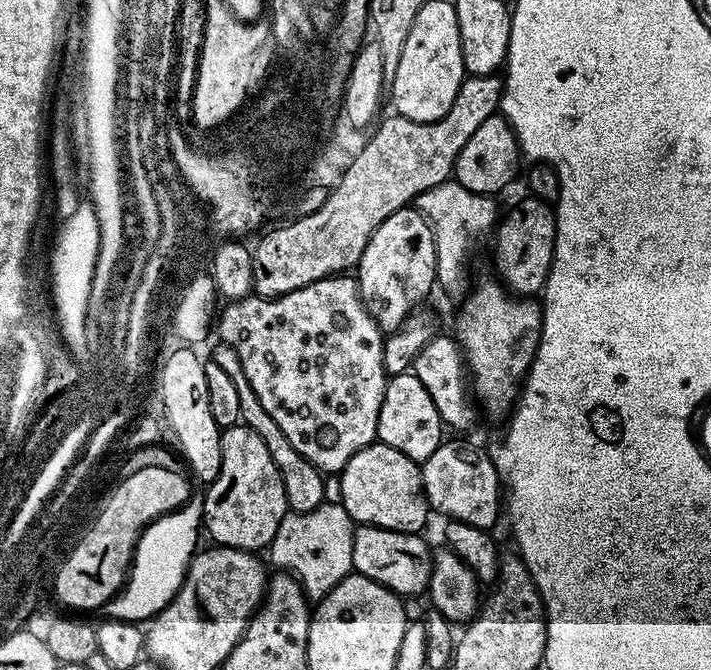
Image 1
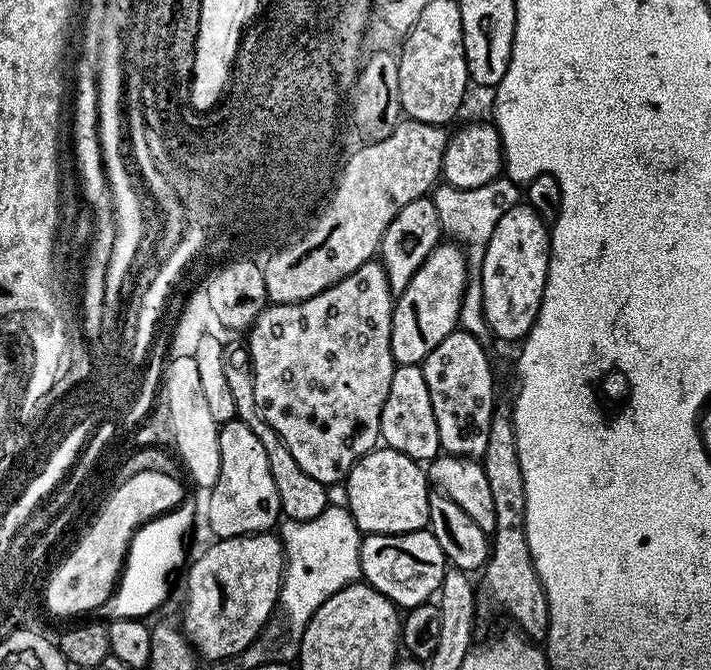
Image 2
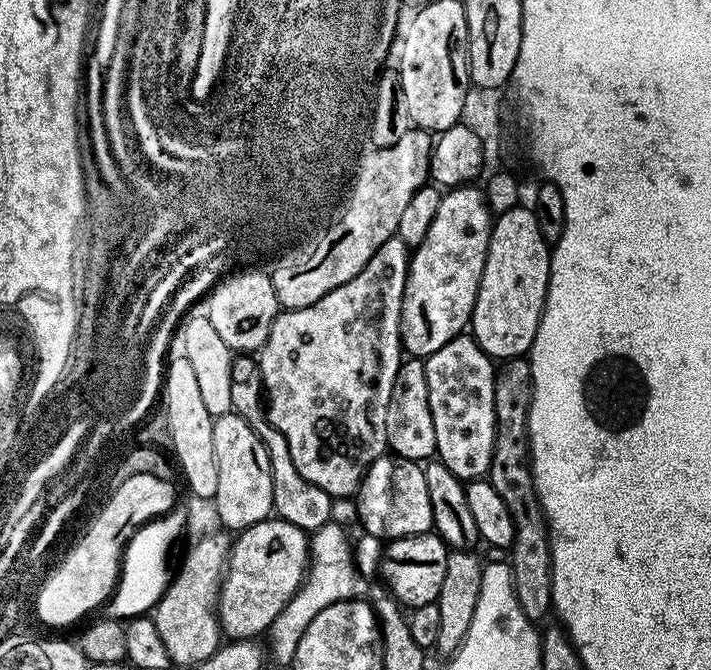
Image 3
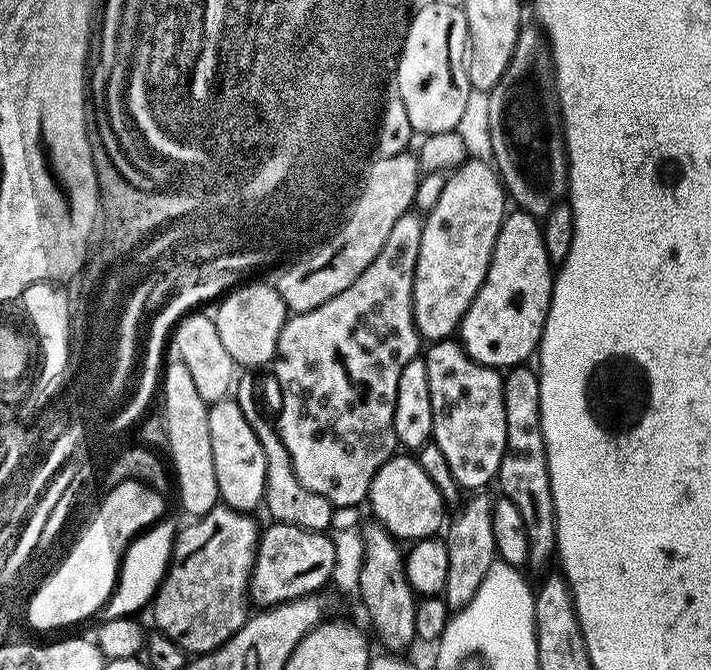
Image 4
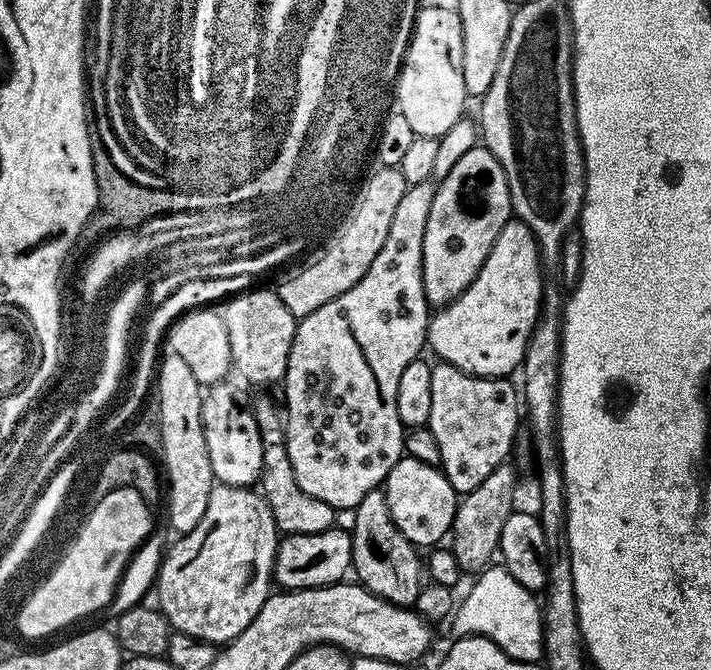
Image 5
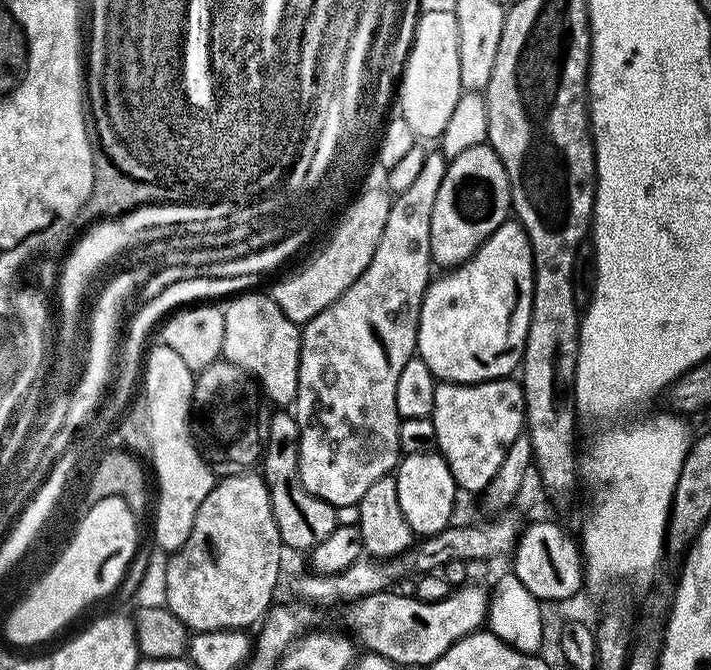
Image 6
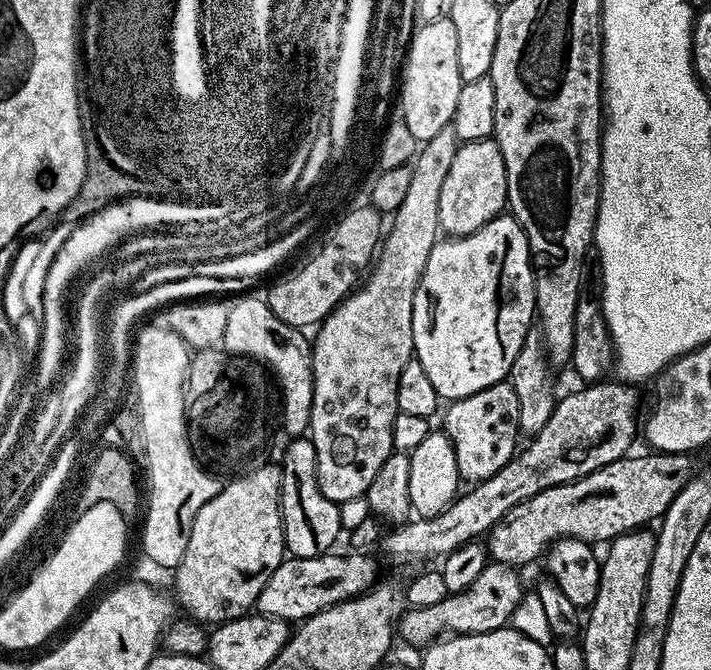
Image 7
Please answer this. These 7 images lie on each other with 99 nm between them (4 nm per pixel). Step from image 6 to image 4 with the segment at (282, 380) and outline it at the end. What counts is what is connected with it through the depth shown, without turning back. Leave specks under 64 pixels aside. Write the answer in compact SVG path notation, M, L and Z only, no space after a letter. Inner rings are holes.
M244 282L232 288L220 302L220 316L218 315L216 325L218 334L222 338L222 346L226 346L230 358L236 361L237 365L244 367L245 364L248 368L260 368L263 364L264 367L271 365L272 361L276 359L278 350L278 331L252 331L255 330L256 324L274 323L273 325L275 325L277 321L283 322L288 319L290 310L282 302L280 293L271 283L245 284Z

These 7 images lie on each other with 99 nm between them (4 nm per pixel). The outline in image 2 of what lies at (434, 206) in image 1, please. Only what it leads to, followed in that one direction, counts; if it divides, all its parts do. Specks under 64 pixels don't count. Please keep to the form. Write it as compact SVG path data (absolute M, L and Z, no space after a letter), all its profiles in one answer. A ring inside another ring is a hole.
M504 174L488 182L486 186L477 188L455 188L453 184L444 182L431 193L430 198L438 212L441 233L449 241L459 245L464 253L469 273L472 273L466 283L464 298L460 302L459 327L470 333L479 344L491 345L490 342L493 343L494 337L484 317L484 295L480 277L476 273L479 273L484 261L490 234L494 234L494 226L498 226L498 218L502 218L502 214L506 214L506 210L510 210L515 204L521 203L521 185Z

